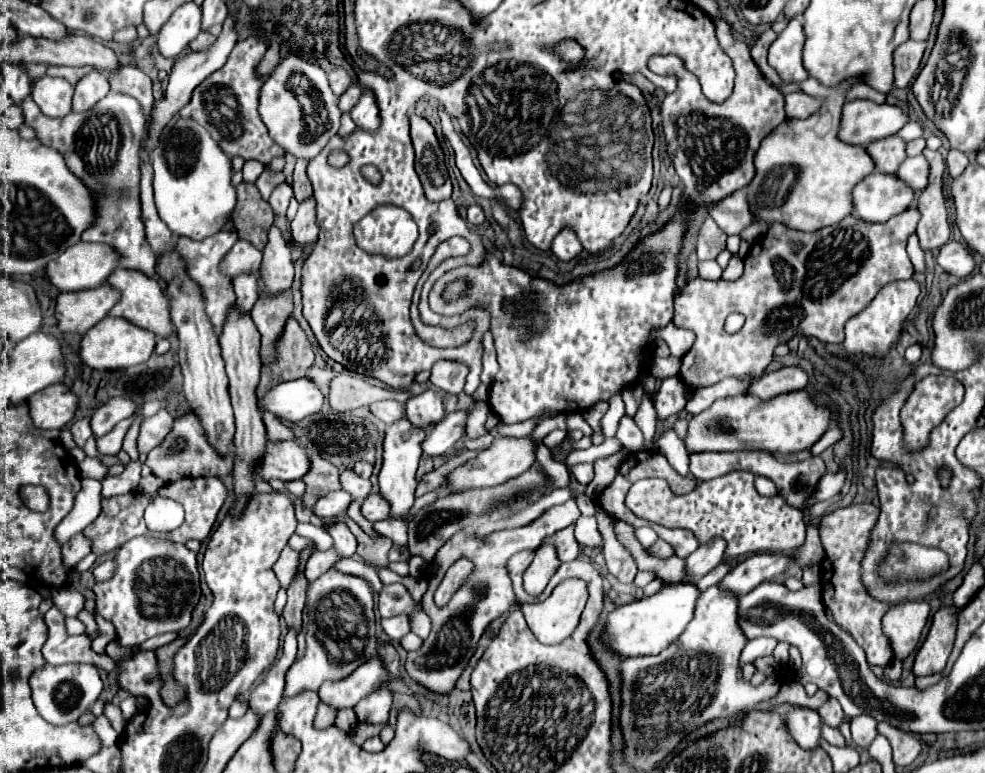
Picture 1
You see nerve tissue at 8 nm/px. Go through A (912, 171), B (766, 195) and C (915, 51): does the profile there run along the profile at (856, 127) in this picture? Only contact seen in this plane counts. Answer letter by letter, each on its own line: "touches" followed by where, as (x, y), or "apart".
A: apart
B: touches (839, 130)
C: apart

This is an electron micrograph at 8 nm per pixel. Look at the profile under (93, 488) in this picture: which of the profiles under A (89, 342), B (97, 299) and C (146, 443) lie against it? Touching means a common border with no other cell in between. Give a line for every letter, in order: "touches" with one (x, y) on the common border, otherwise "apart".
A: apart
B: apart
C: apart

